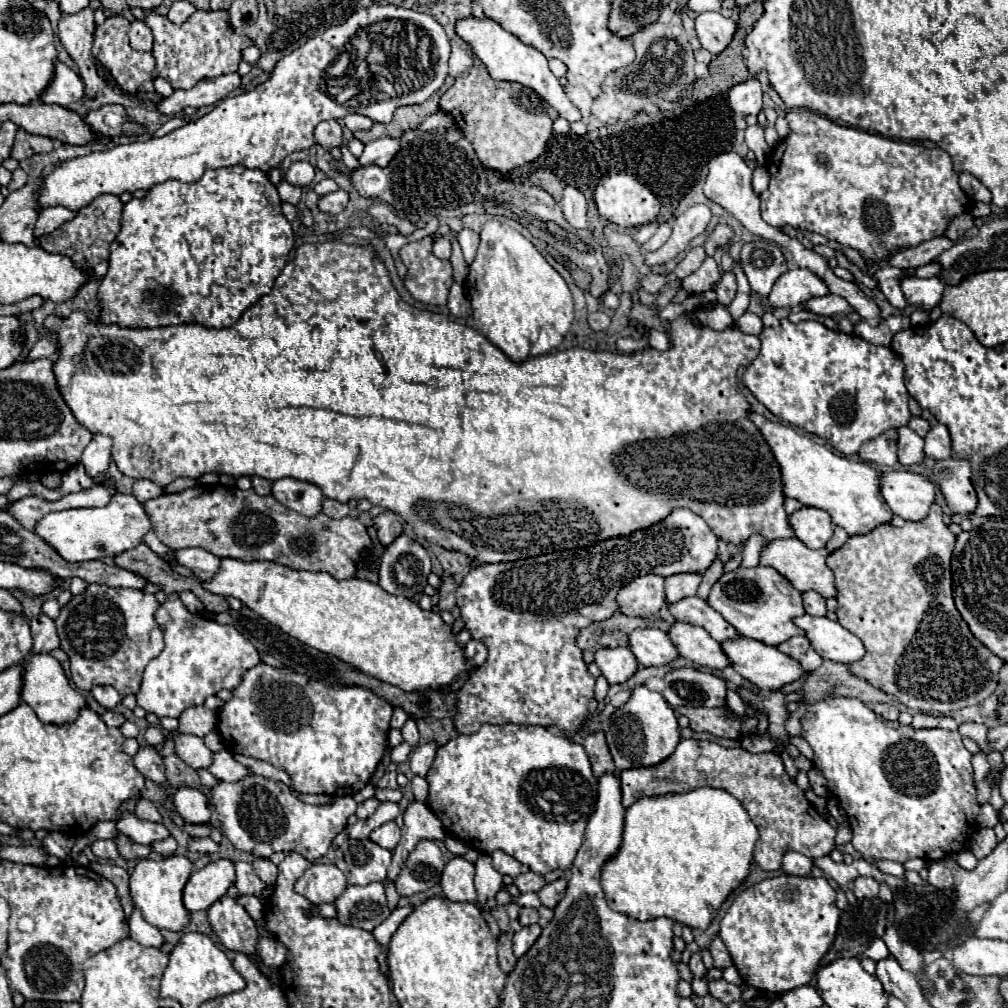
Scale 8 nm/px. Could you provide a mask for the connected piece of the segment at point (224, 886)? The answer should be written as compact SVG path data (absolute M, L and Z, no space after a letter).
M218 858L204 868L192 872L184 888L184 906L190 912L208 910L226 890L236 882L234 862L228 858Z

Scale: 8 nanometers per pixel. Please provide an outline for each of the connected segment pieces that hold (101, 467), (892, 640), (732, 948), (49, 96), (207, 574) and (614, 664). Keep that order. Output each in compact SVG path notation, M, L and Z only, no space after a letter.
M94 434L92 442L84 448L84 454L82 454L80 462L82 462L86 474L92 480L104 484L110 490L110 494L114 494L116 488L114 488L114 482L108 476L108 466L110 466L110 460L112 460L110 448L112 448L112 438L110 436Z
M938 504L932 506L930 514L920 520L920 522L906 522L902 528L894 528L892 524L880 524L876 526L872 532L862 534L862 536L852 536L840 550L832 552L826 560L826 564L834 570L836 576L836 586L838 586L838 622L850 630L852 634L856 634L864 646L866 646L866 654L862 660L858 660L856 664L850 664L850 670L854 676L864 678L866 682L870 682L874 688L880 688L882 692L894 694L902 704L906 704L912 710L918 712L952 712L964 706L972 706L972 704L980 704L980 700L986 700L998 686L998 672L1004 666L1004 660L994 656L980 640L974 638L974 634L970 632L968 624L964 622L964 618L960 616L960 612L954 606L954 596L952 596L952 572L950 572L950 558L952 558L952 550L954 550L954 542L956 536L948 530L948 526L942 522L942 510Z
M782 874L776 878L764 878L736 896L720 922L720 938L724 940L732 962L746 984L760 992L784 994L812 980L818 962L832 946L838 918L840 910L836 908L836 890L828 884L826 878L798 878Z
M60 60L54 62L54 78L46 86L46 90L40 94L40 102L44 104L64 104L78 102L84 96L84 82L82 78L72 72L66 64Z
M184 548L184 550L174 550L174 558L176 564L182 564L186 568L190 568L200 580L210 580L220 566L220 558L216 558L214 554L202 550L202 548Z
M602 648L596 652L596 664L608 684L626 682L638 670L638 660L630 648Z

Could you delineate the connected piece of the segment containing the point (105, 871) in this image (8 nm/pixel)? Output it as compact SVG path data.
M98 862L92 864L92 870L98 872L100 876L108 878L116 886L118 898L120 898L122 908L124 908L124 914L126 914L126 918L130 918L130 914L134 910L134 904L132 904L132 898L128 894L128 878L130 878L128 872L120 866L116 866L116 864L98 864Z

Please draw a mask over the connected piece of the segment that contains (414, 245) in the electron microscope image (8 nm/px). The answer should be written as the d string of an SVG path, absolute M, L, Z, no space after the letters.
M426 236L418 242L408 242L400 248L398 254L408 270L404 278L404 288L414 296L414 300L432 306L442 306L446 304L448 290L454 280L450 262L440 260L432 254L434 240L434 236Z

